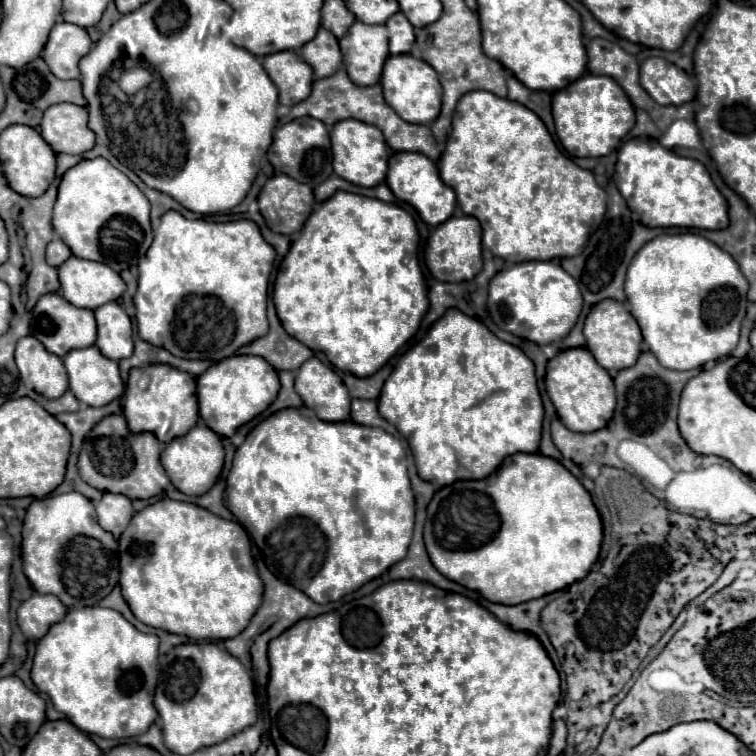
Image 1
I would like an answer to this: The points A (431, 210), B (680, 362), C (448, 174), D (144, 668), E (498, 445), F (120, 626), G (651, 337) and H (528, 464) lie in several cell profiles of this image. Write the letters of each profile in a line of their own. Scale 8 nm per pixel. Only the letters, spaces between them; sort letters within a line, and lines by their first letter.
A
B G
C
D F
E
H

